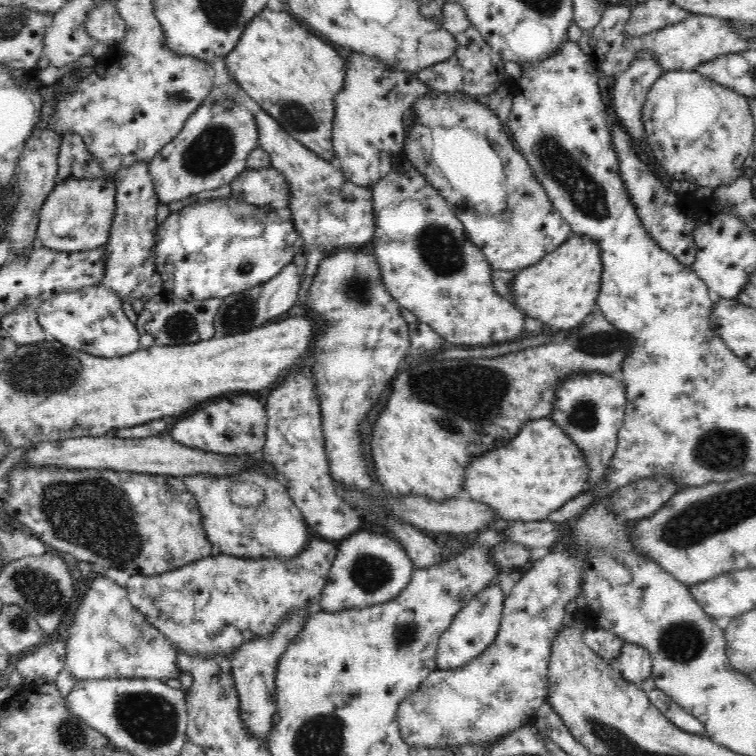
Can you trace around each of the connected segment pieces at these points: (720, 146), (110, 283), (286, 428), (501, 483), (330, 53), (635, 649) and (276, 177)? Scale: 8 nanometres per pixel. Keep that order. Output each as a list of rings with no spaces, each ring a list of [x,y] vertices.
[[[670,70],[652,84],[642,108],[642,122],[647,146],[654,150],[660,166],[675,180],[694,182],[704,188],[728,186],[744,177],[744,160],[754,148],[755,122],[748,99],[730,88],[723,87],[698,71]]]
[[[136,162],[122,168],[112,180],[116,187],[115,219],[111,226],[110,238],[106,250],[106,275],[104,286],[118,295],[121,302],[141,300],[148,302],[163,291],[163,281],[155,265],[156,220],[158,195],[154,190],[154,181],[149,173],[149,163]]]
[[[302,372],[290,374],[266,398],[266,444],[259,457],[274,465],[276,474],[286,483],[294,504],[302,511],[306,526],[315,536],[336,542],[360,530],[361,516],[335,491],[335,480],[330,474],[324,433],[322,409],[314,389],[314,380]]]
[[[526,422],[508,444],[490,450],[466,466],[464,490],[472,500],[488,504],[504,520],[544,520],[550,512],[574,500],[588,482],[588,466],[576,446],[554,422]]]
[[[268,6],[253,16],[237,45],[225,56],[228,74],[246,94],[253,98],[262,109],[275,118],[287,133],[300,141],[307,149],[319,157],[336,163],[332,140],[335,115],[334,95],[343,88],[346,76],[344,58],[322,38],[314,36],[310,30],[302,28],[298,20],[288,10],[272,11]]]
[[[625,642],[618,656],[606,661],[626,682],[636,686],[641,686],[642,680],[652,675],[653,660],[650,651],[636,643]]]
[[[274,167],[246,169],[230,184],[234,198],[244,200],[249,206],[256,205],[267,210],[284,210],[289,206],[287,180]]]

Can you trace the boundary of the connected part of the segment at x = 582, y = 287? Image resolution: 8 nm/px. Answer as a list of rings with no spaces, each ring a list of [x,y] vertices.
[[[572,234],[554,253],[516,272],[510,287],[510,300],[525,316],[536,318],[557,332],[580,325],[597,305],[604,270],[601,254],[596,241]]]

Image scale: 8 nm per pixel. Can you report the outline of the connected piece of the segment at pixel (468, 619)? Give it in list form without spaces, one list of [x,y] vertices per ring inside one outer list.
[[[502,584],[484,588],[454,617],[448,630],[438,641],[436,662],[437,670],[452,670],[464,666],[479,654],[482,654],[496,640],[502,618],[506,587]]]

